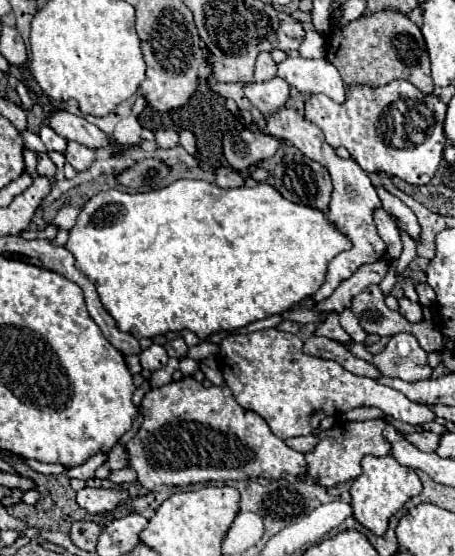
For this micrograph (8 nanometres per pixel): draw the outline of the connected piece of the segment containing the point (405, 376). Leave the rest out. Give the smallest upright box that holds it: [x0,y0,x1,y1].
[373,333,433,381]

